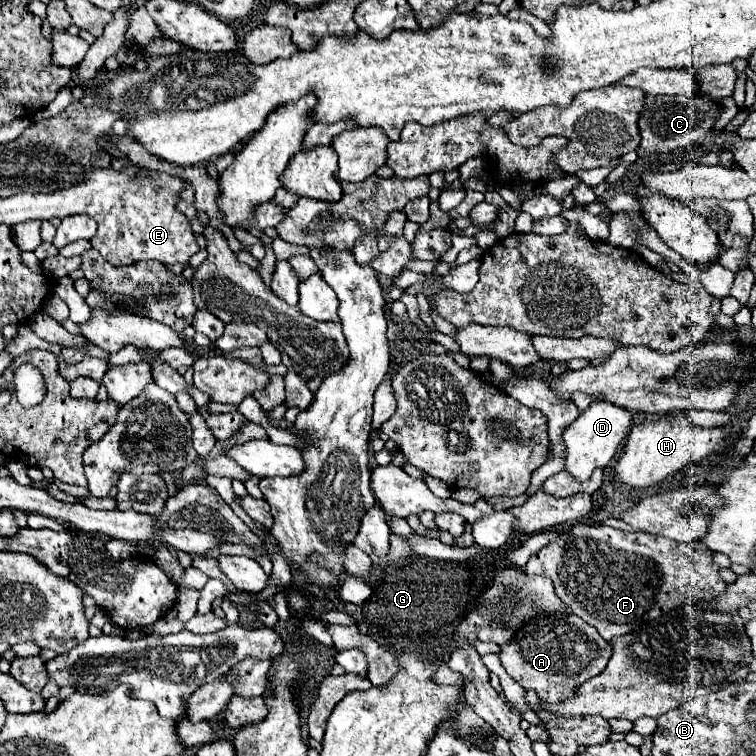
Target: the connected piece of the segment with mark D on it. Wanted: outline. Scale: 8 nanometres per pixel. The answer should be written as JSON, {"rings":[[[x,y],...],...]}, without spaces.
{"rings":[[[602,401],[590,403],[590,407],[584,413],[580,413],[580,417],[574,423],[570,423],[562,433],[562,441],[566,447],[564,471],[568,471],[574,477],[574,481],[590,479],[596,467],[606,467],[608,461],[614,457],[618,445],[628,435],[630,425],[632,415],[624,407],[616,407],[612,403]]]}

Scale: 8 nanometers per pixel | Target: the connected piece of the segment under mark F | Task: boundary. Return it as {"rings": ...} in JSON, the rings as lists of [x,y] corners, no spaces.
{"rings":[[[574,525],[554,543],[534,553],[524,571],[530,577],[544,575],[552,579],[554,591],[566,609],[582,617],[588,625],[596,627],[606,641],[612,641],[612,637],[634,631],[644,621],[656,619],[680,605],[698,605],[702,601],[714,601],[720,597],[726,591],[726,583],[722,581],[718,569],[720,567],[714,561],[712,551],[700,541],[678,543],[668,541],[668,537],[652,537],[648,533],[626,533],[600,525]]]}

